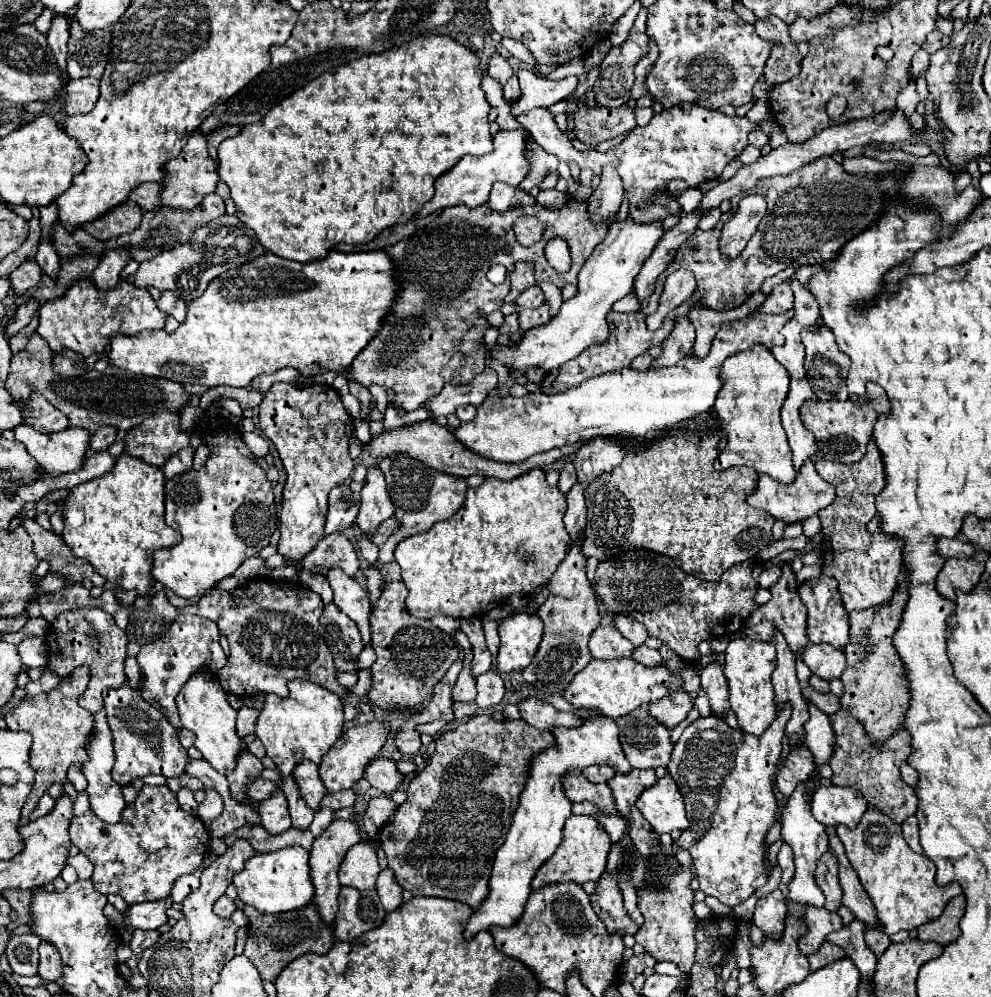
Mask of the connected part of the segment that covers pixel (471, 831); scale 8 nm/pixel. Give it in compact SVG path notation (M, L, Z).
M478 714L468 722L456 724L452 730L436 738L436 752L424 770L410 782L408 800L398 806L394 822L380 828L380 846L386 848L388 866L394 870L398 884L414 896L436 896L478 908L488 894L488 876L498 848L504 844L512 824L512 814L518 808L520 794L528 780L532 758L556 746L552 730L538 730L520 720L494 720L488 714Z

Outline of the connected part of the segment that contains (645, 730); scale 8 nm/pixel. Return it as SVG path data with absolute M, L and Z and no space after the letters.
M636 708L636 712L630 712L628 716L614 720L620 728L620 742L624 748L624 754L630 762L632 768L660 768L660 766L668 766L670 756L672 756L672 748L674 742L670 740L670 730L660 724L656 718L652 718L644 708Z

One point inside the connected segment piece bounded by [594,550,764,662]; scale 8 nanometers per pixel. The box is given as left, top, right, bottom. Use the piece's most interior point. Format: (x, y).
(681, 611)

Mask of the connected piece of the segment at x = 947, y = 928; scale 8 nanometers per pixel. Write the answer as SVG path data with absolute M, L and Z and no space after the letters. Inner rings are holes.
M964 896L952 898L946 904L946 908L944 908L944 912L938 920L932 920L932 922L918 928L918 938L924 940L924 942L928 942L928 940L938 942L942 946L954 942L960 936L958 922L964 914L964 908L966 908L966 898Z

